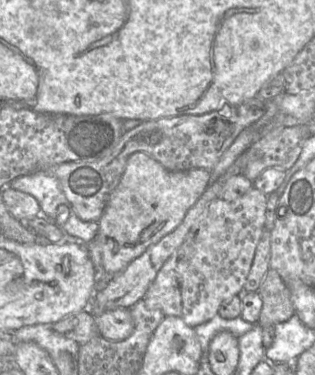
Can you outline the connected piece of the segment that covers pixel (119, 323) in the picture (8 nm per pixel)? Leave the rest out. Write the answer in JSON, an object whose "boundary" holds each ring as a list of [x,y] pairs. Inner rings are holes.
{"boundary":[[[118,308],[95,316],[100,337],[111,341],[121,341],[129,337],[134,323],[129,309]]]}

